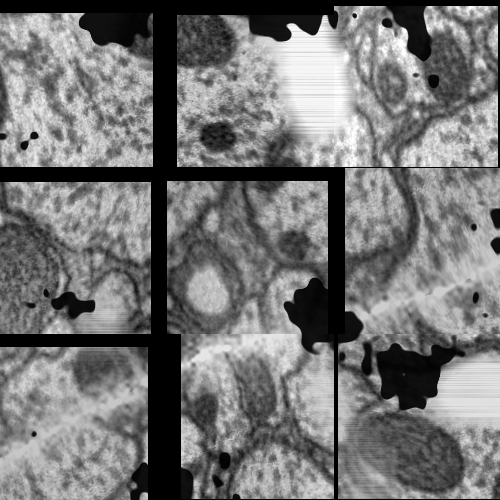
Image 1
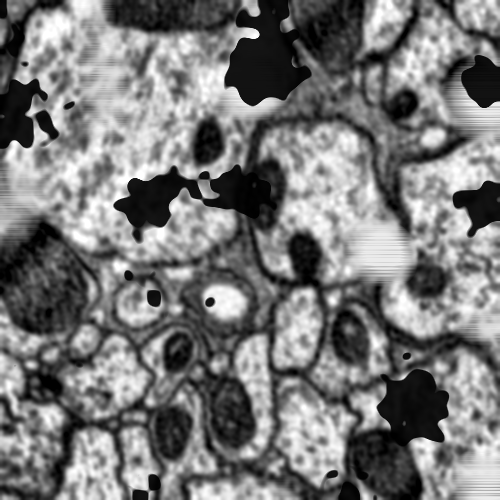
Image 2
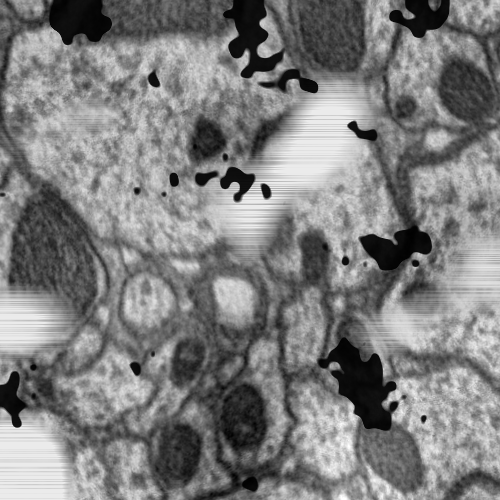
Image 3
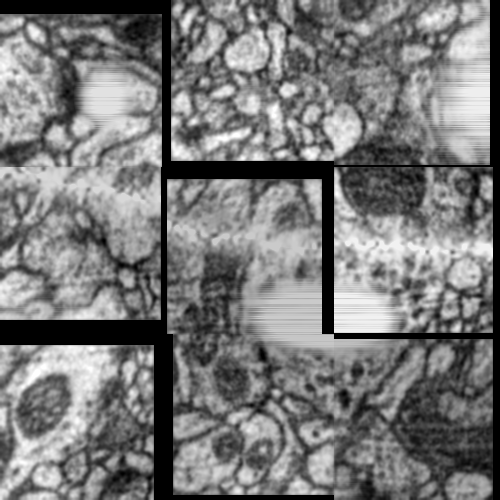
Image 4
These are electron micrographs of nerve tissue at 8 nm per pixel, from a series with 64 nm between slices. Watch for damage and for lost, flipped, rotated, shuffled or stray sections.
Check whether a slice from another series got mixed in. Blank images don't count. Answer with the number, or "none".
4

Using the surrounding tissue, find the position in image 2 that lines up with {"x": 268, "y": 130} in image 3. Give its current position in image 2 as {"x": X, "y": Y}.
{"x": 262, "y": 130}

